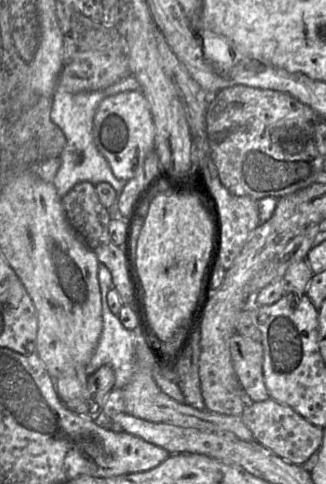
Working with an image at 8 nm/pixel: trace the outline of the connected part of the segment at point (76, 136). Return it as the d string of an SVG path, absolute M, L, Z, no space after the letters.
M130 74L119 82L98 91L68 93L56 90L53 96L50 119L66 137L66 145L60 155L60 166L52 181L60 196L64 196L79 182L90 182L94 185L107 182L118 193L122 192L126 181L121 181L113 174L109 163L98 151L93 137L93 120L100 103L109 96L126 92L141 91L139 81Z

